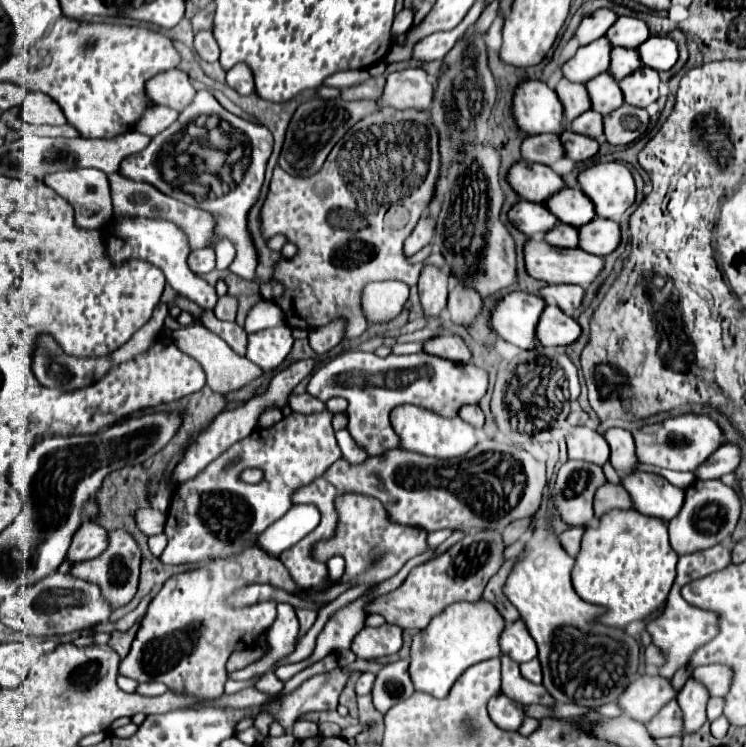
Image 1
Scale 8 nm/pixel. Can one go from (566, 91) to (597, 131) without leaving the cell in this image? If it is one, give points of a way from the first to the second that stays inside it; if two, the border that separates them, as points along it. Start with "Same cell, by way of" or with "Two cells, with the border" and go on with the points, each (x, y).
Two cells, with the border (567, 125), (570, 125), (577, 117), (579, 117), (579, 115), (582, 115), (583, 113), (586, 113), (587, 111), (591, 110)

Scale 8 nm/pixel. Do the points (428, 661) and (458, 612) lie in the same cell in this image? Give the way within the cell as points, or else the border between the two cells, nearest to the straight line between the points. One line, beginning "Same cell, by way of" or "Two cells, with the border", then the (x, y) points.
Same cell, by way of (443, 635)

